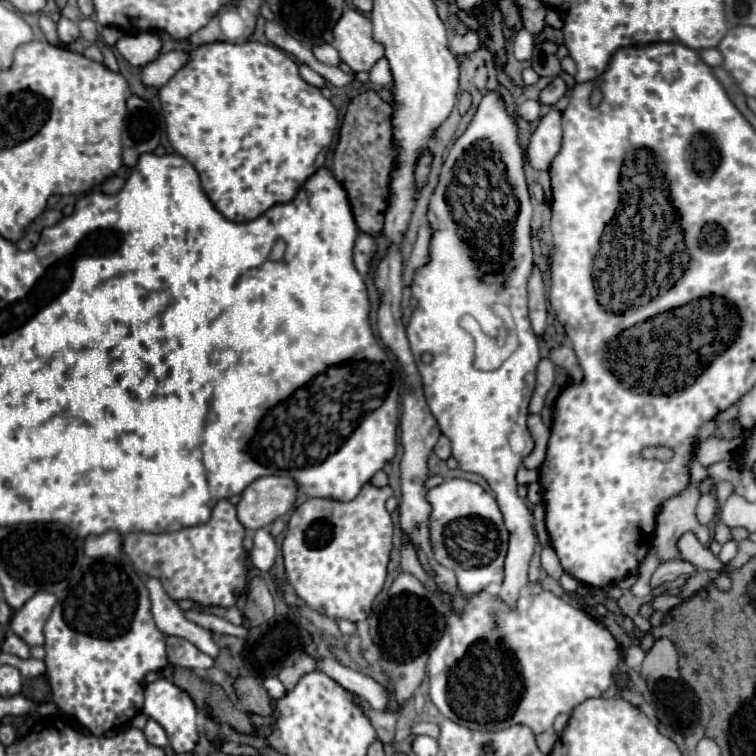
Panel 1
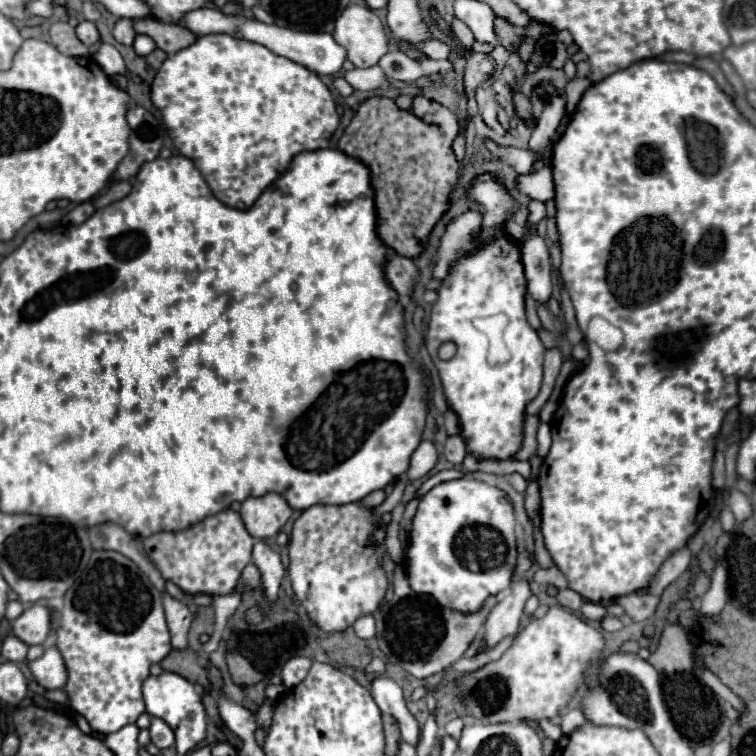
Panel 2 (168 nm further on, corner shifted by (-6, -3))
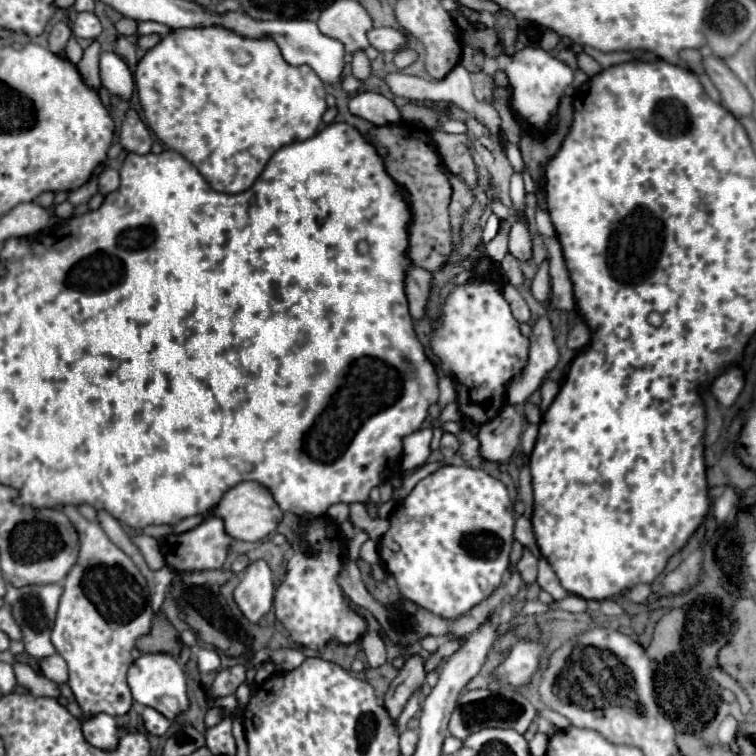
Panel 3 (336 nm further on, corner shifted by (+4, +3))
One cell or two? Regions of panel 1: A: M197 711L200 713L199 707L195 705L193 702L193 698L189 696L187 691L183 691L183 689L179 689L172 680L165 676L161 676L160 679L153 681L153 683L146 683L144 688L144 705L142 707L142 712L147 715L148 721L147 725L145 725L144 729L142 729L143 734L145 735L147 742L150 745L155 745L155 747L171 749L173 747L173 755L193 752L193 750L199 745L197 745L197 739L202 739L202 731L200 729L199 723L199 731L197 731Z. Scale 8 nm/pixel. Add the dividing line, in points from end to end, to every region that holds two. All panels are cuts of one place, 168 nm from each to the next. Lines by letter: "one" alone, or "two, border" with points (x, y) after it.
A: two, border (149, 718), (152, 718), (164, 730), (169, 746)

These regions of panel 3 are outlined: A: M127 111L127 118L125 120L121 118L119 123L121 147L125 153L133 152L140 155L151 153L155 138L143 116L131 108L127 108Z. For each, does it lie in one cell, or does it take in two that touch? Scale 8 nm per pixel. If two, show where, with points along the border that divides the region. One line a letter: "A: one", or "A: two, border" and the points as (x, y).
A: one

